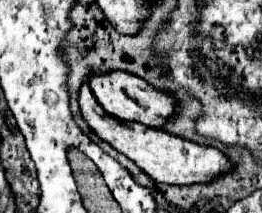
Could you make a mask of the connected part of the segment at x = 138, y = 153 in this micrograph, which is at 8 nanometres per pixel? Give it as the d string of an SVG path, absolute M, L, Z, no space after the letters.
M87 84L81 86L79 92L79 106L87 120L87 124L97 132L97 136L105 142L109 142L115 150L123 152L127 158L131 158L145 174L149 174L155 182L165 184L201 184L201 182L213 182L221 174L229 174L233 170L233 162L211 146L201 146L191 140L179 138L175 134L169 134L165 130L141 126L137 122L121 122L115 116L107 114L101 104L95 100L91 88Z

